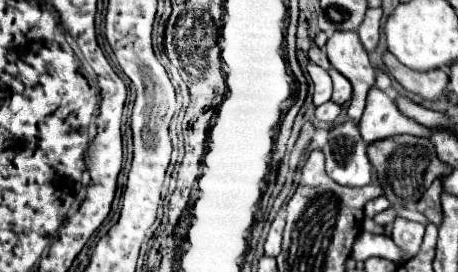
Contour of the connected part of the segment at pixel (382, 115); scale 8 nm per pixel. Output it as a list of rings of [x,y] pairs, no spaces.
[[[373,87],[367,97],[365,113],[359,121],[361,139],[371,145],[395,135],[411,134],[417,137],[428,137],[429,128],[401,115],[391,95]]]

